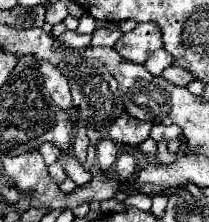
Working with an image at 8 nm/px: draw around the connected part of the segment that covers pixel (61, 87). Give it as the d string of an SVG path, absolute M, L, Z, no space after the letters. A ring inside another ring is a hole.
M34 57L34 61L38 63L38 69L40 69L40 73L42 73L42 77L44 77L44 85L46 85L46 89L48 89L48 93L50 93L50 97L54 99L54 103L60 107L60 109L64 109L66 113L70 113L72 115L72 97L70 97L70 89L68 89L68 81L66 81L66 77L62 75L62 71L60 69L54 69L54 65L50 65L50 61L42 61L40 57Z

